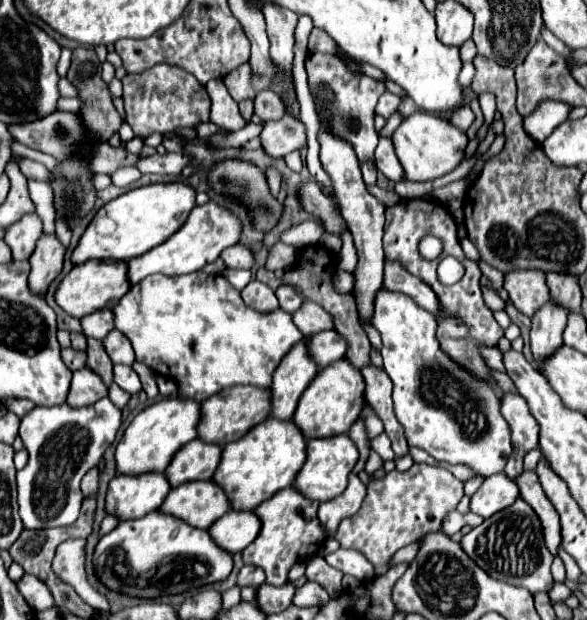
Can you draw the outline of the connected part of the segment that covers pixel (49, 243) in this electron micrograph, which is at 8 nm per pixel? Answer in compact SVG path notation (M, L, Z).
M42 236L36 244L34 254L30 256L30 274L28 288L36 296L44 296L52 280L62 272L64 264L64 246L56 236Z

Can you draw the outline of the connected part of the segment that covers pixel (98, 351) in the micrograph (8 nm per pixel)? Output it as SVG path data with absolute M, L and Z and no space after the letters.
M88 338L88 348L86 348L86 354L88 354L88 360L86 360L86 366L92 368L94 372L98 372L104 380L104 384L112 384L112 360L108 358L104 346L100 340L94 340L94 338Z

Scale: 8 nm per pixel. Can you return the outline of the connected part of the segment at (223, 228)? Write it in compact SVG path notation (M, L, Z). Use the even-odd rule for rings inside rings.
M206 202L204 206L196 206L190 212L188 220L180 228L180 232L170 236L164 244L156 246L154 250L132 258L128 262L128 266L130 266L128 276L130 276L132 284L136 284L136 282L144 280L148 274L156 274L156 272L164 274L164 276L180 276L180 274L198 272L206 264L214 262L224 248L238 244L240 234L242 234L242 222L228 208L224 208L216 202Z

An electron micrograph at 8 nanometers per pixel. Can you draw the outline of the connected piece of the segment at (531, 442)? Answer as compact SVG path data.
M504 392L502 416L510 426L510 438L512 438L512 454L506 464L506 476L518 478L524 472L522 458L526 456L526 452L538 448L540 426L534 420L534 416L528 412L528 404L524 404L524 398L512 396L508 392Z

